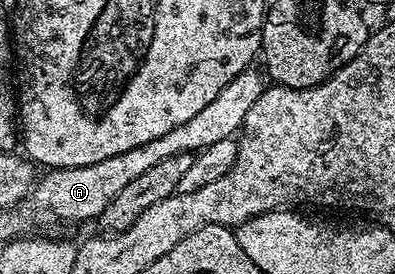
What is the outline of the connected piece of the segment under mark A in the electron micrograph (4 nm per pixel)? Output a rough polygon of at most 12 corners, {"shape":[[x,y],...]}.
{"shape":[[239,73],[191,121],[107,161],[54,167],[27,203],[96,220],[146,169],[234,138],[264,93]]}

